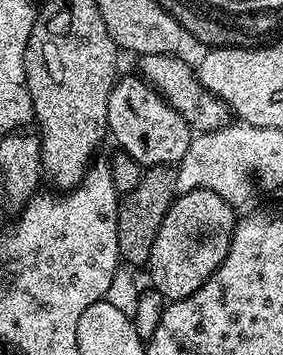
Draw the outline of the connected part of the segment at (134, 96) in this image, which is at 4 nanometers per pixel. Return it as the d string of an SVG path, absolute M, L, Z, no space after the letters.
M139 76L121 77L110 92L108 132L121 151L129 154L142 168L178 164L190 148L194 131L174 112L172 105L150 83Z

